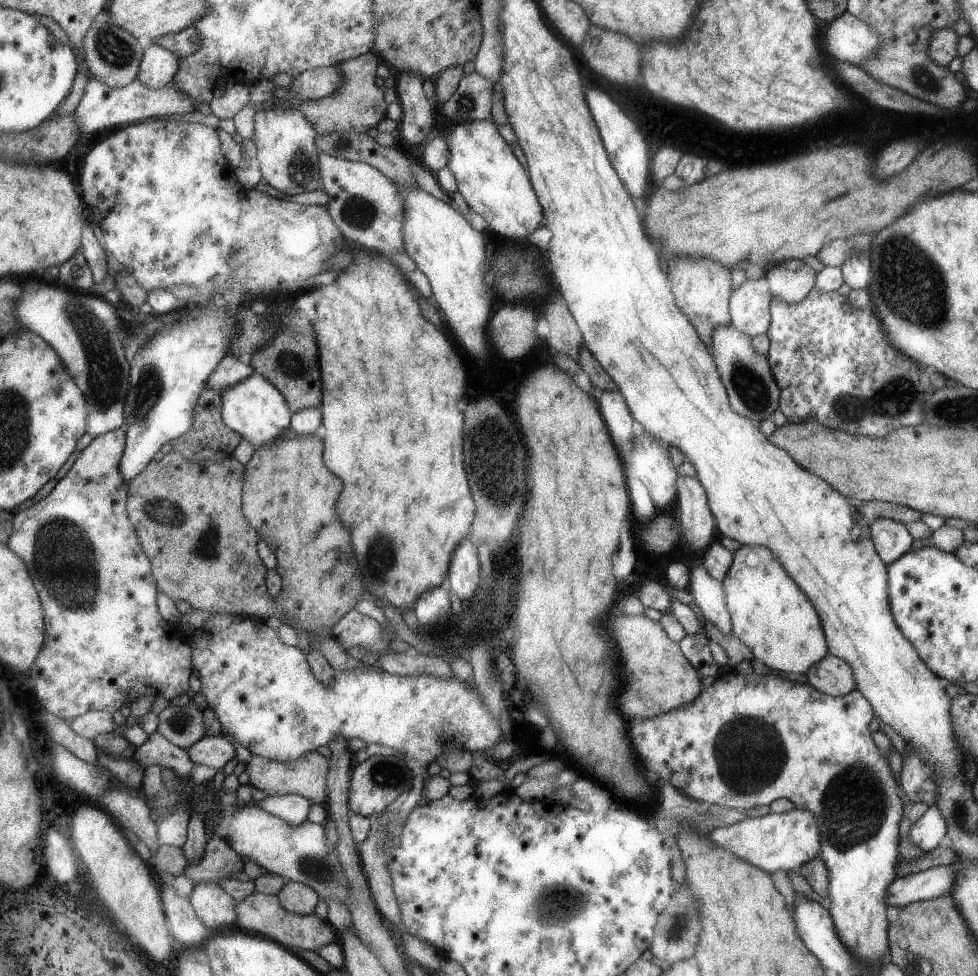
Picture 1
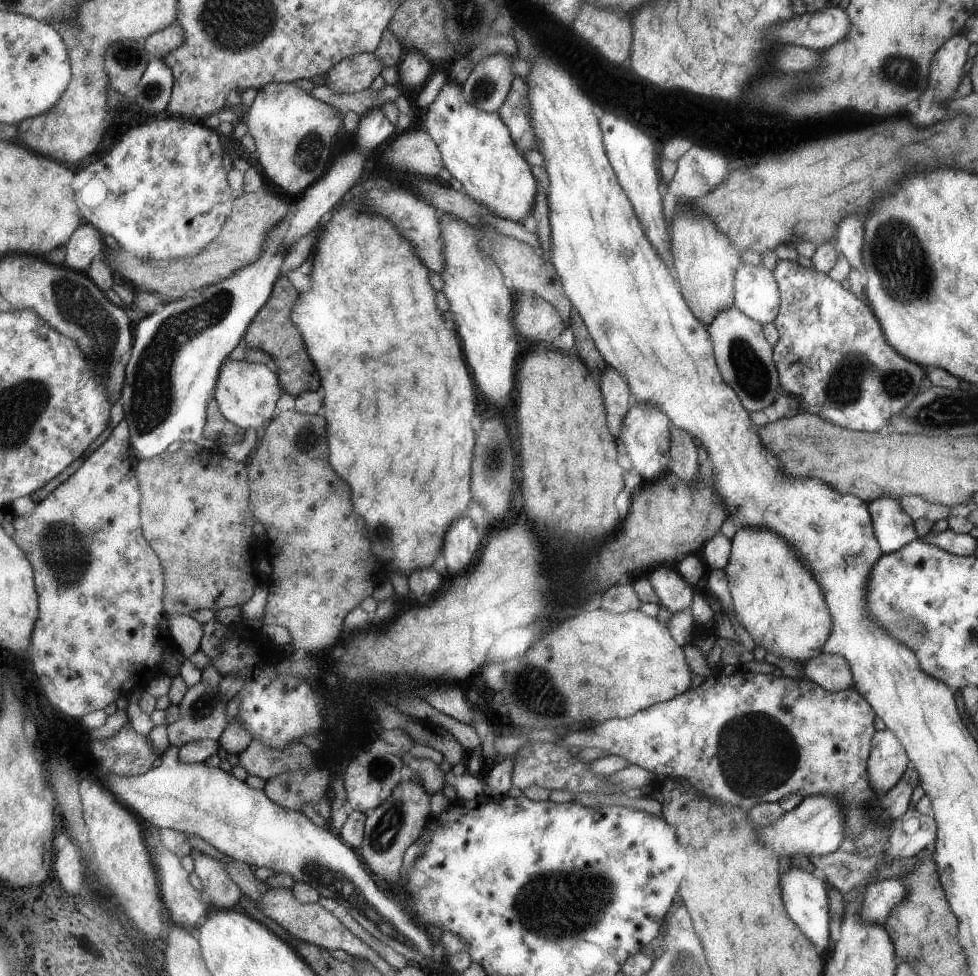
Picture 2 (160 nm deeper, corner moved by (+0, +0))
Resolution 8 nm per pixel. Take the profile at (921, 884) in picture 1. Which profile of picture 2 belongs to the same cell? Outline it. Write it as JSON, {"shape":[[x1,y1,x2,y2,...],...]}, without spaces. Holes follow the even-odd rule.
{"shape":[[882,879,865,888,861,918,871,925,884,926,888,914,907,893,907,884,898,879]]}

